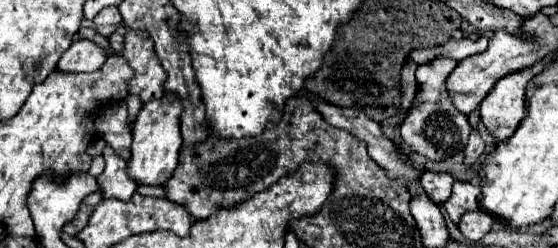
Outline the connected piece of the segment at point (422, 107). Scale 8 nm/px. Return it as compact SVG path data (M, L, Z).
M438 56L428 64L418 66L416 70L416 82L418 82L418 94L412 102L412 108L406 116L406 120L400 126L402 140L420 156L424 156L430 162L440 162L444 158L450 158L464 150L468 134L472 132L472 126L468 124L468 118L456 110L452 104L448 90L446 90L446 78L456 68L456 60Z

